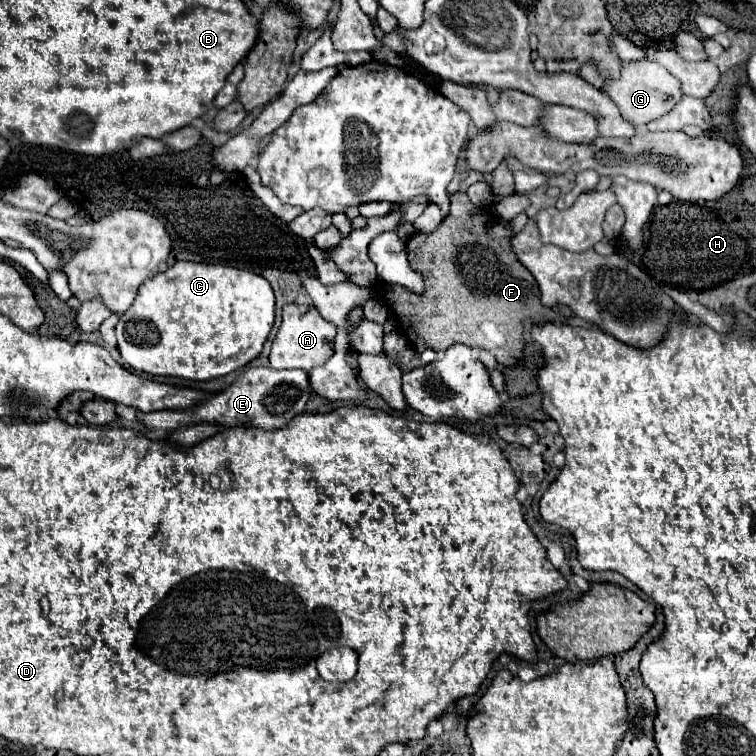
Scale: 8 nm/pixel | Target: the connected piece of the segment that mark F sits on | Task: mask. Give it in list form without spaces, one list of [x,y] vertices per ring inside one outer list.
[[[458,190],[450,196],[450,214],[442,220],[442,224],[430,232],[420,234],[416,232],[408,240],[408,260],[410,266],[422,272],[426,290],[424,294],[404,294],[404,288],[384,284],[380,288],[380,298],[386,306],[396,314],[400,330],[410,340],[416,352],[424,352],[426,348],[432,350],[446,350],[452,344],[464,344],[470,348],[484,348],[490,352],[510,352],[510,350],[524,350],[524,330],[530,324],[540,320],[554,322],[556,312],[546,308],[540,302],[540,288],[534,276],[518,262],[516,254],[510,248],[510,240],[492,240],[486,236],[486,222],[492,222],[490,216],[484,214],[470,214],[474,210],[472,202],[468,200],[466,192]]]

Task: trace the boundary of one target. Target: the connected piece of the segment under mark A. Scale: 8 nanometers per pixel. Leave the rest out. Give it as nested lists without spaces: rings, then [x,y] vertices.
[[[296,302],[286,304],[282,310],[282,326],[272,342],[270,368],[274,370],[300,368],[308,372],[314,366],[322,366],[334,354],[334,338],[336,338],[336,326],[324,320],[314,306]]]

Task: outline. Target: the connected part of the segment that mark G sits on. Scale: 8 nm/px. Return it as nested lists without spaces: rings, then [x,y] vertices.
[[[654,60],[624,64],[622,76],[618,80],[606,80],[604,92],[618,104],[622,116],[634,126],[644,126],[650,120],[660,118],[662,114],[670,112],[684,96],[680,88],[680,80],[676,80],[666,68],[662,68]]]

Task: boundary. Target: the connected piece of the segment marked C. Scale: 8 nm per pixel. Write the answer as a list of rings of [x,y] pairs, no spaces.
[[[176,262],[166,272],[146,280],[138,288],[134,304],[116,324],[118,350],[122,360],[138,372],[152,376],[172,376],[184,380],[214,380],[252,362],[274,324],[274,292],[266,278],[222,264]]]

